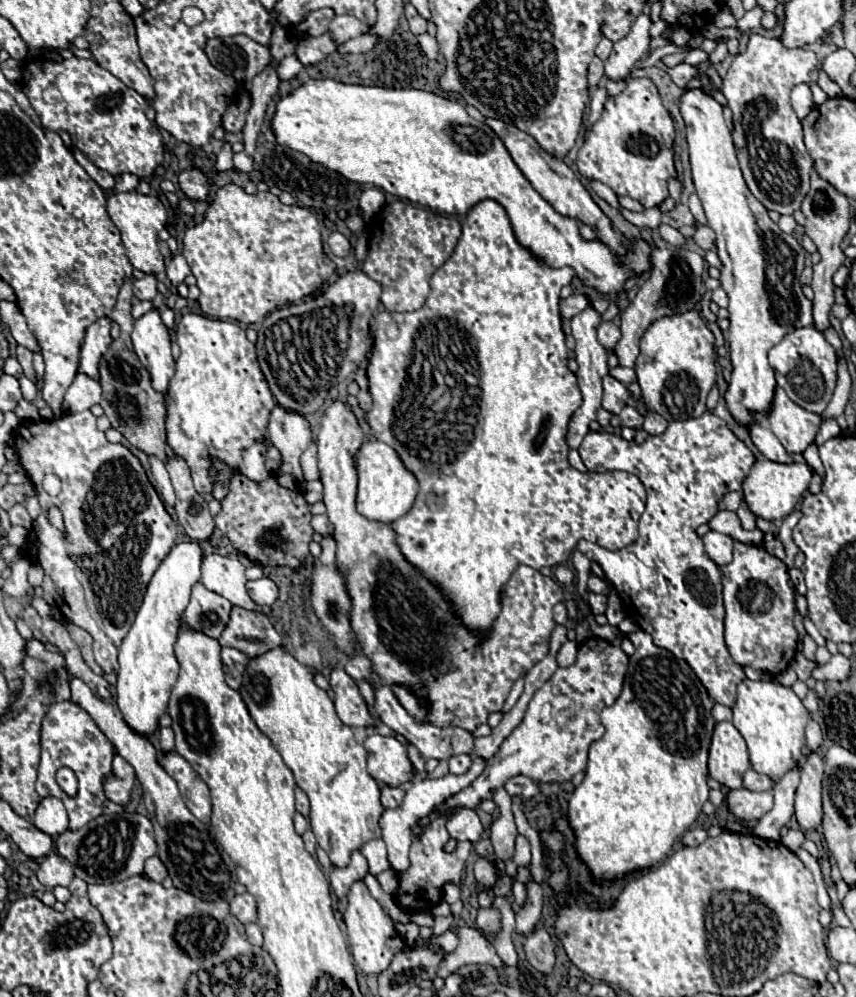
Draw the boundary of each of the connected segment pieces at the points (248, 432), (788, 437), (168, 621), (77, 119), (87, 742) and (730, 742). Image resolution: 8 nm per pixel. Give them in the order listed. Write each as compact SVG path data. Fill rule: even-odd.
M185 313L175 337L181 355L167 389L167 445L189 465L197 493L207 495L215 485L211 459L215 457L239 471L243 461L233 457L239 457L251 441L263 439L275 397L259 369L255 345L237 323Z
M783 389L775 391L773 407L769 411L769 425L781 445L791 453L803 453L819 433L823 419L803 407L795 405Z
M179 543L171 549L155 571L135 623L121 643L115 701L125 723L139 735L153 735L159 729L159 717L167 713L167 701L179 675L179 663L173 653L179 617L187 607L191 587L201 579L201 561L203 553L197 543Z
M71 57L59 63L51 59L31 59L33 61L23 67L21 89L29 97L41 125L55 133L67 131L73 145L99 169L111 175L133 173L149 179L163 163L161 133L157 125L145 117L149 101L107 69L99 67L95 59Z
M61 701L51 705L47 717L43 719L41 729L41 765L37 777L37 793L39 797L59 797L69 813L69 829L81 829L91 819L101 815L103 797L103 777L111 773L113 761L113 743L107 741L103 731L93 723L87 711L71 701ZM59 767L71 767L79 779L79 789L75 797L69 797L55 781L55 773Z
M715 723L709 747L709 775L727 785L727 789L739 789L739 777L751 767L745 739L733 723Z

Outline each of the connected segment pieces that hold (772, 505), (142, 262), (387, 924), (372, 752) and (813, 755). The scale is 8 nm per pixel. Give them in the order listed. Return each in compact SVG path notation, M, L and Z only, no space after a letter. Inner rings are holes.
M761 459L761 461L755 461L755 465L751 467L749 475L741 485L743 501L753 511L755 517L761 517L765 521L785 519L801 501L803 493L809 489L809 481L811 481L811 469L807 465L801 465L801 463L783 465L769 459Z
M127 191L127 193L113 193L107 199L107 211L113 219L113 223L121 231L123 245L127 249L127 257L131 265L143 273L159 273L163 271L163 257L157 247L157 231L161 231L167 225L167 209L159 201L159 197L153 195L141 195L137 191Z
M363 881L353 883L349 895L349 905L345 911L345 925L347 925L347 935L349 935L349 943L351 943L351 953L355 957L357 967L363 971L363 975L379 975L381 971L385 971L391 961L393 955L397 951L407 949L405 941L399 937L399 933L393 927L393 919L383 911L383 907L369 895L367 887Z
M373 733L365 741L367 771L375 781L389 787L399 787L415 777L415 769L407 757L407 749L395 737L381 737Z
M811 751L805 757L801 769L801 781L795 793L795 817L803 829L815 829L821 825L821 779L823 779L823 757L819 751Z

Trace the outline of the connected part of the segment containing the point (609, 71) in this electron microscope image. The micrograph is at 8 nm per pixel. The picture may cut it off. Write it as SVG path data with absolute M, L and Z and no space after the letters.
M639 15L637 21L631 25L629 35L613 45L611 55L605 59L605 75L609 79L623 81L629 77L635 61L639 61L649 51L649 27L649 15Z

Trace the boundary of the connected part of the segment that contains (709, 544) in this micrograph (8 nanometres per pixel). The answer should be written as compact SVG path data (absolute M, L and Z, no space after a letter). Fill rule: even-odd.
M710 530L703 536L703 545L707 555L721 567L731 561L731 551L733 551L734 541L727 535Z

